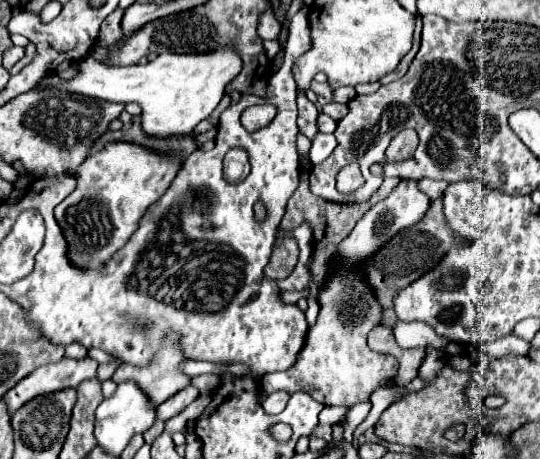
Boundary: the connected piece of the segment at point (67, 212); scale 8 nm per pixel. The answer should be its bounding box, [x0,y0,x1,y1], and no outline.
[55,143,181,269]

